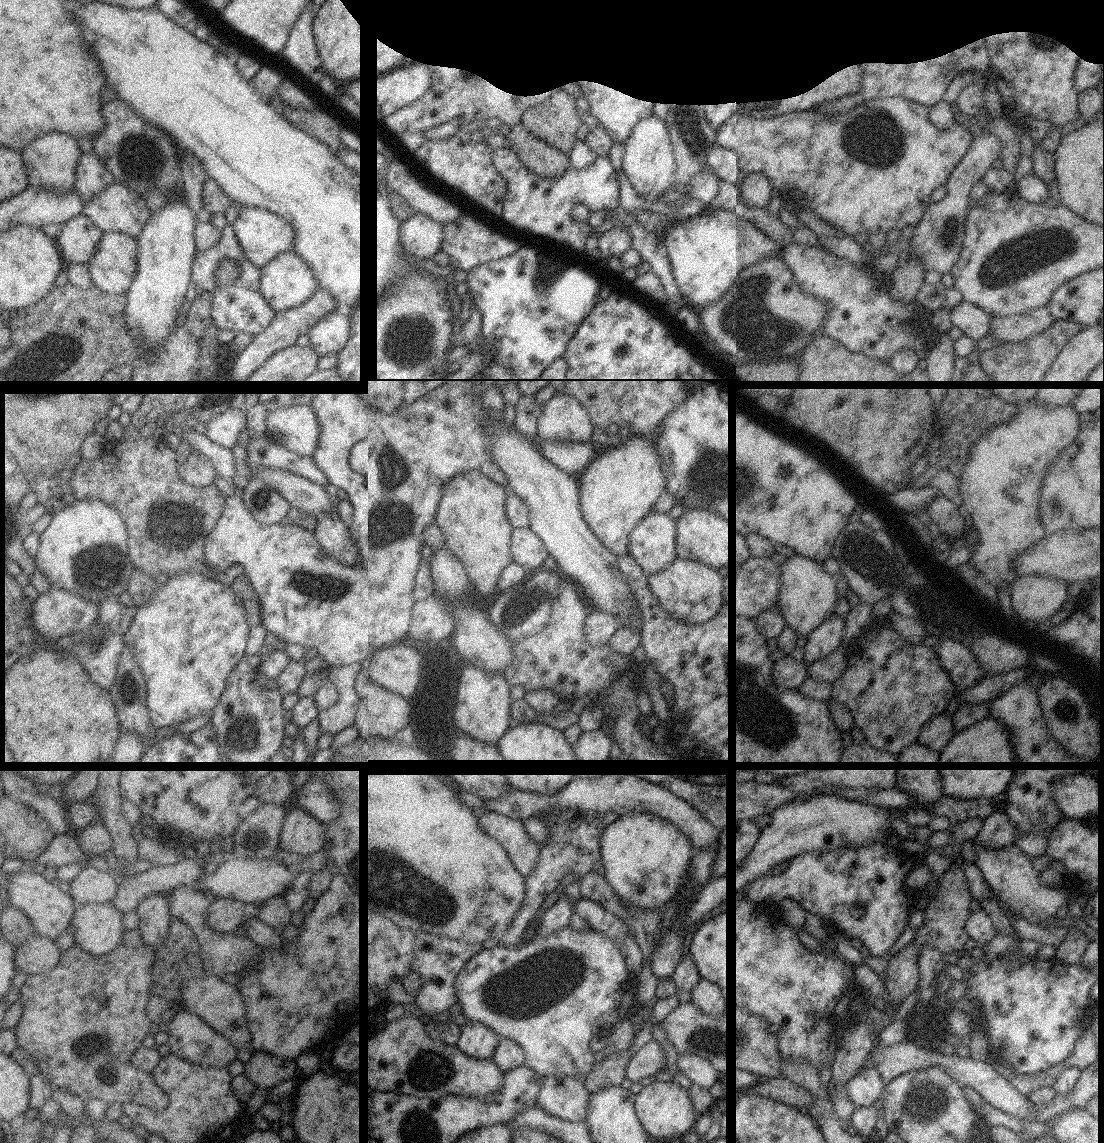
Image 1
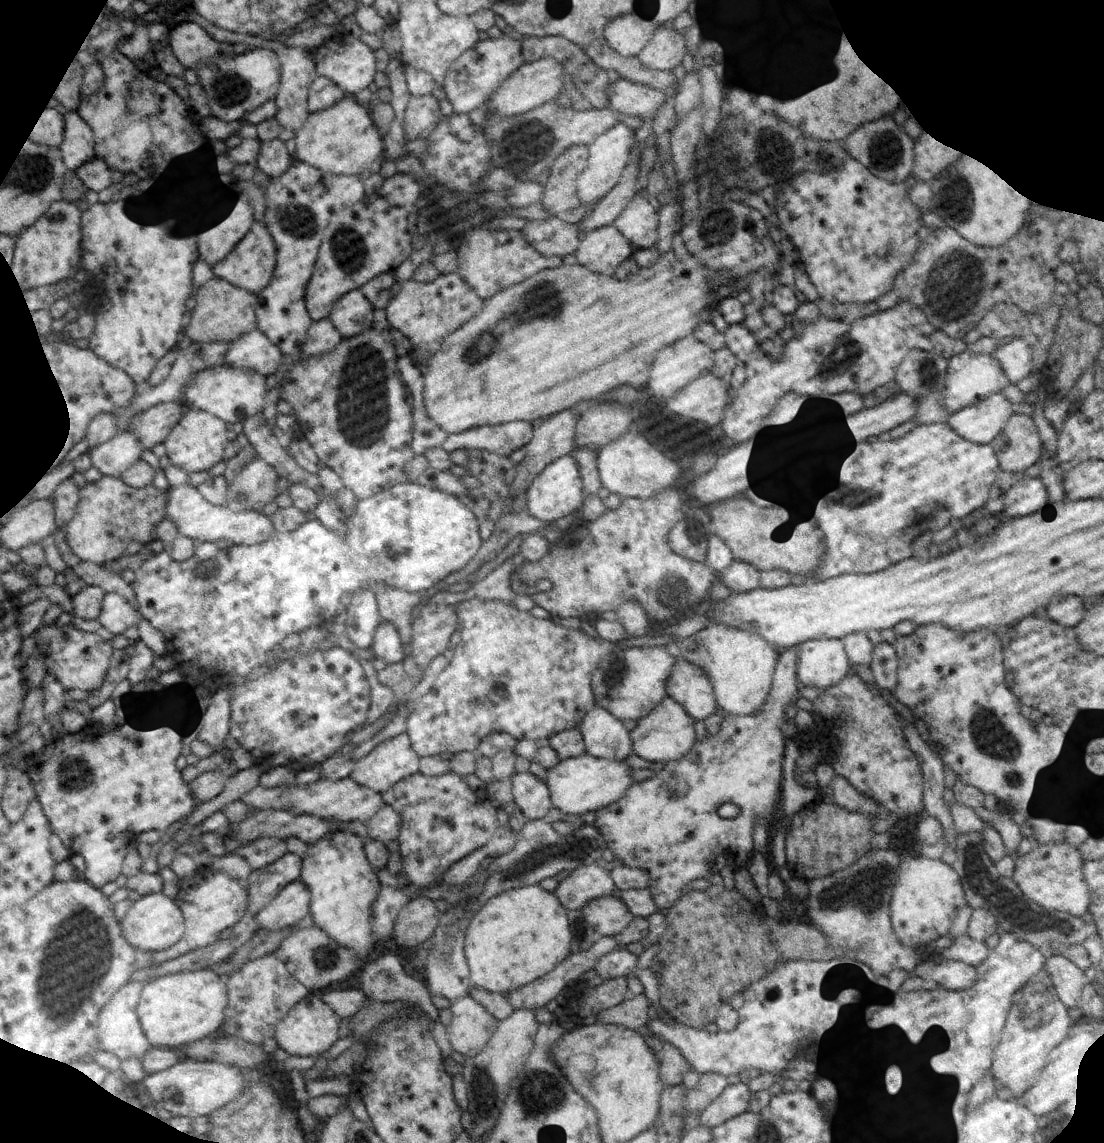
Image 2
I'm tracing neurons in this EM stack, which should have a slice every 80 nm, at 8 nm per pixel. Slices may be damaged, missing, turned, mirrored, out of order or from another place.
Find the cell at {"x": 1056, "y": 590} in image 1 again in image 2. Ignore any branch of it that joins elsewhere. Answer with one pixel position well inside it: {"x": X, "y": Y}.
{"x": 471, "y": 1024}

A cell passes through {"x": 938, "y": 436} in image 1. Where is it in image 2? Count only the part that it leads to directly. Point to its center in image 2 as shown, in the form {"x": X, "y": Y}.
{"x": 673, "y": 1067}

